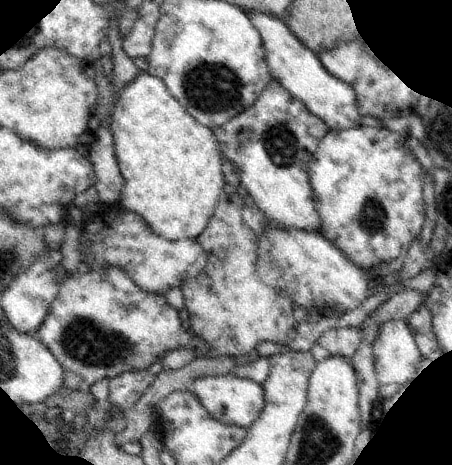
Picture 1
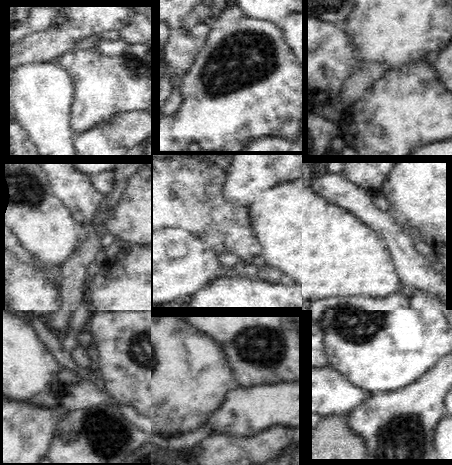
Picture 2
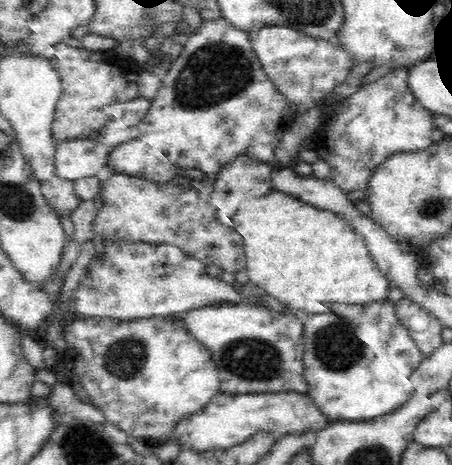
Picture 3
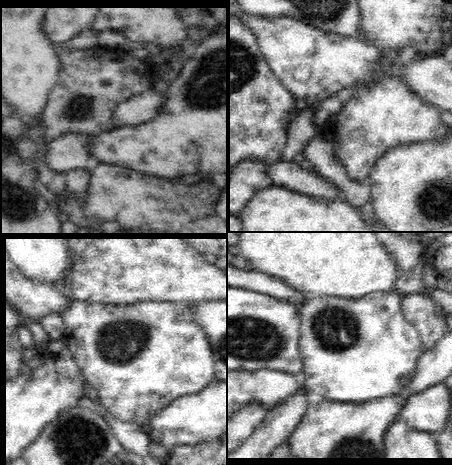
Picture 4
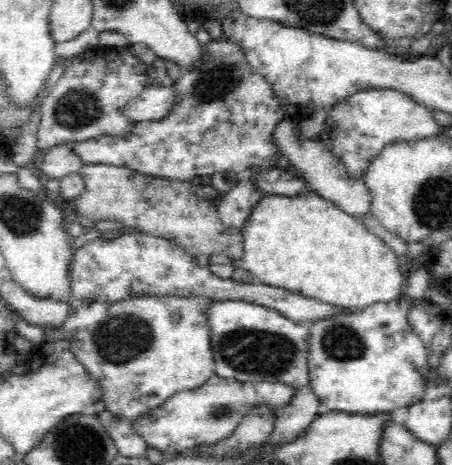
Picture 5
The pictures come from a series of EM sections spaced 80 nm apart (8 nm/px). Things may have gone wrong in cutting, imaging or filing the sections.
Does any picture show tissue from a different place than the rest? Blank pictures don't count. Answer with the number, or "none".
none

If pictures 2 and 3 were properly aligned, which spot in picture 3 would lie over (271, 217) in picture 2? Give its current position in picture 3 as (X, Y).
(249, 229)

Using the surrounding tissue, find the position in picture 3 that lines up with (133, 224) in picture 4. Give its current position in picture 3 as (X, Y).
(139, 235)

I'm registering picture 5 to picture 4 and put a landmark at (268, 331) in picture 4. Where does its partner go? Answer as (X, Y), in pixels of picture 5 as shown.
(270, 343)

